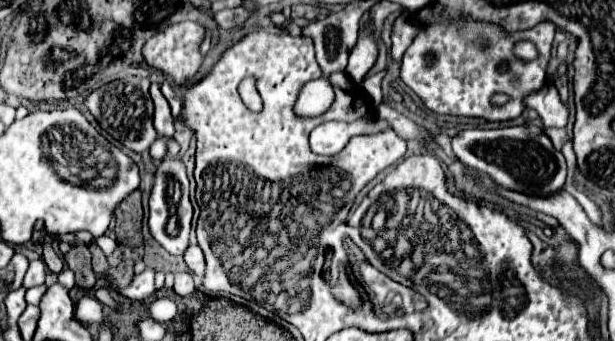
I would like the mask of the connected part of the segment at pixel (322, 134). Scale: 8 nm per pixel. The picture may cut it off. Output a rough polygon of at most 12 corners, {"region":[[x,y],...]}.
{"region":[[385,120],[325,122],[310,133],[315,154],[339,154],[353,136],[389,128]]}

